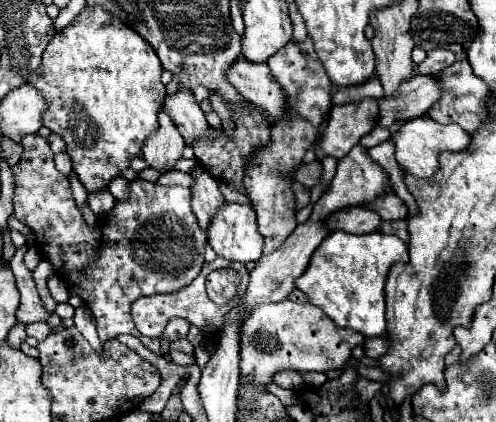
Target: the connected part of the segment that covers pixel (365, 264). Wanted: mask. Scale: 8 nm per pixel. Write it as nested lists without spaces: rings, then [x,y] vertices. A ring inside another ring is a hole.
[[[337,230],[331,232],[313,252],[305,274],[297,278],[297,288],[307,294],[311,304],[319,306],[329,318],[333,318],[337,326],[357,330],[365,338],[383,338],[387,336],[385,280],[393,264],[407,260],[407,244],[397,236],[387,236],[383,232],[357,236]]]

